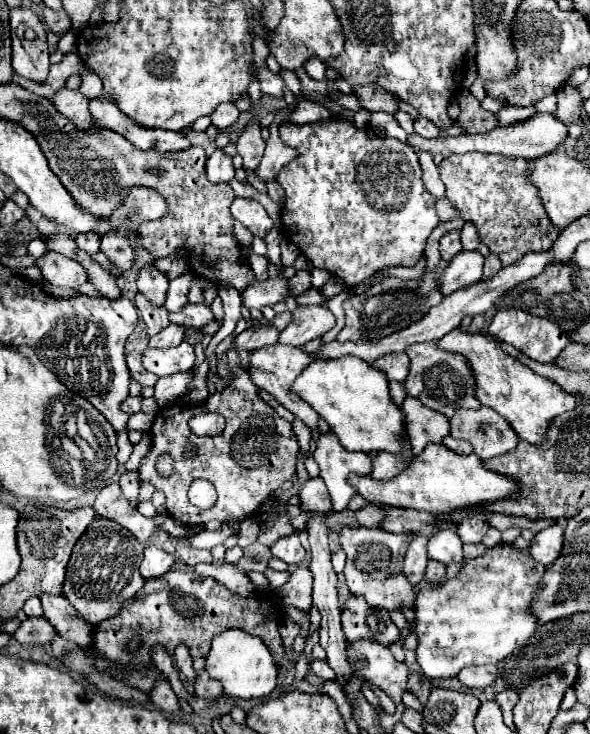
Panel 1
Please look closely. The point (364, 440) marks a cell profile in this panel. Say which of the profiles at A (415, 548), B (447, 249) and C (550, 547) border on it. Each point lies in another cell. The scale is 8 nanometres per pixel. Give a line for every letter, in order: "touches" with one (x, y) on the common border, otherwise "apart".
A: apart
B: apart
C: apart

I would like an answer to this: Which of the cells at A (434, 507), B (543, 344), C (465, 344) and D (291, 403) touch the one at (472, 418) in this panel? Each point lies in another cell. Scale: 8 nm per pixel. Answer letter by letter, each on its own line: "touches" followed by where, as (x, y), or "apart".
A: touches (478, 457)
B: apart
C: touches (503, 418)
D: apart

